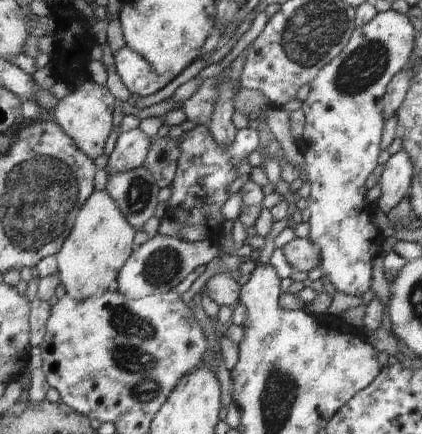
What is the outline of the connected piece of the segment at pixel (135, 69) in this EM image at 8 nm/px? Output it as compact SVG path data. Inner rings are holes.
M125 45L112 53L116 71L132 94L145 97L165 88L173 78L159 76L132 48Z

